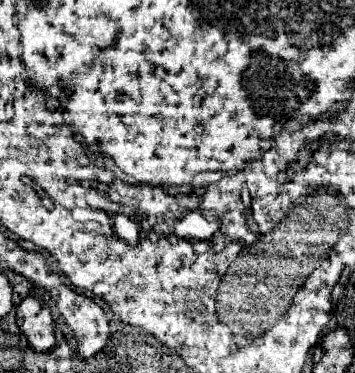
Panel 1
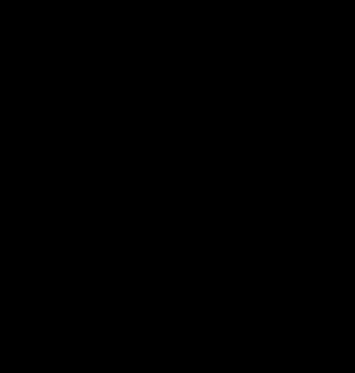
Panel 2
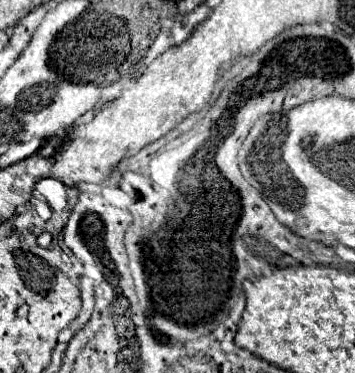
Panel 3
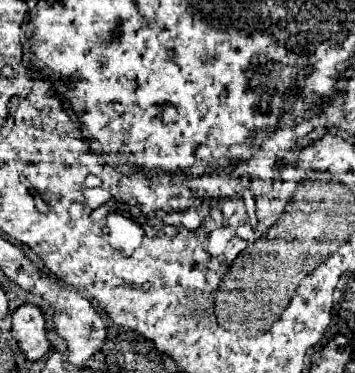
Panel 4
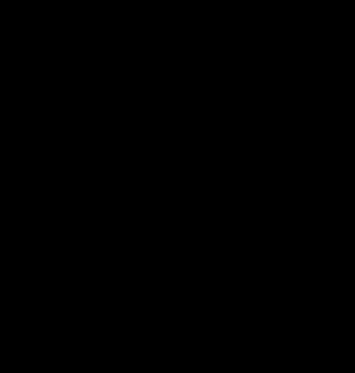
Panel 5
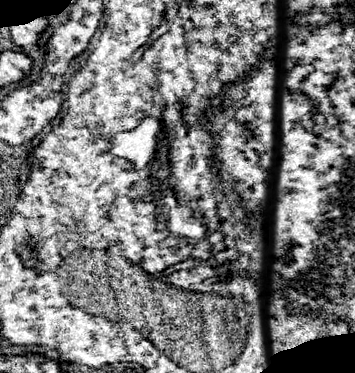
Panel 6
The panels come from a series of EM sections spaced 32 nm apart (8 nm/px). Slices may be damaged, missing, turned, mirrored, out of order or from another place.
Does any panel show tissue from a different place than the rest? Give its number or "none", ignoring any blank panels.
3

